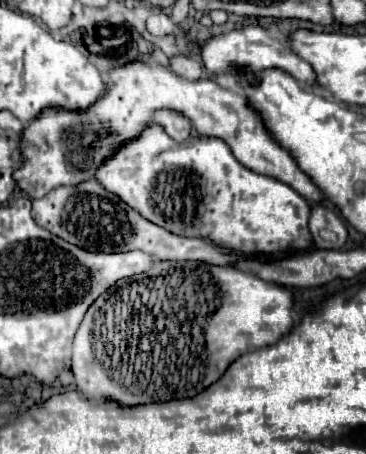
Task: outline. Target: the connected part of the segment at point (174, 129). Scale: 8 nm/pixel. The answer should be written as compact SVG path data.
M156 110L152 114L152 120L158 122L160 126L164 126L164 130L168 132L170 138L174 138L176 142L184 142L190 136L192 124L186 116L182 116L180 112L172 112L172 110Z

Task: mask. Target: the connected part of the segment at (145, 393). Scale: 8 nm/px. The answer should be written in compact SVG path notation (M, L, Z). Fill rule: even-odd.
M158 262L140 276L118 280L88 308L72 348L76 388L88 400L114 400L120 406L198 396L204 388L220 380L238 356L276 344L282 336L286 336L294 326L292 308L294 296L288 288L264 282L252 272L204 262Z

